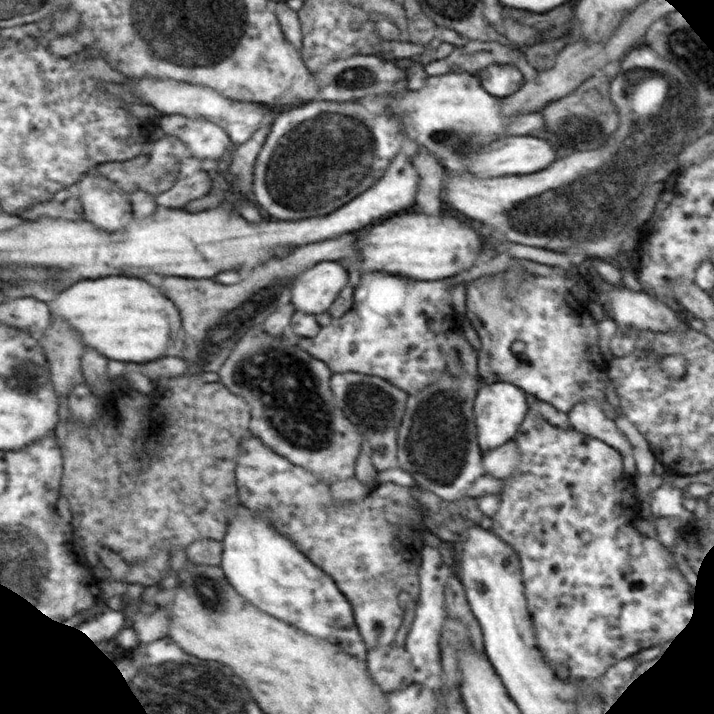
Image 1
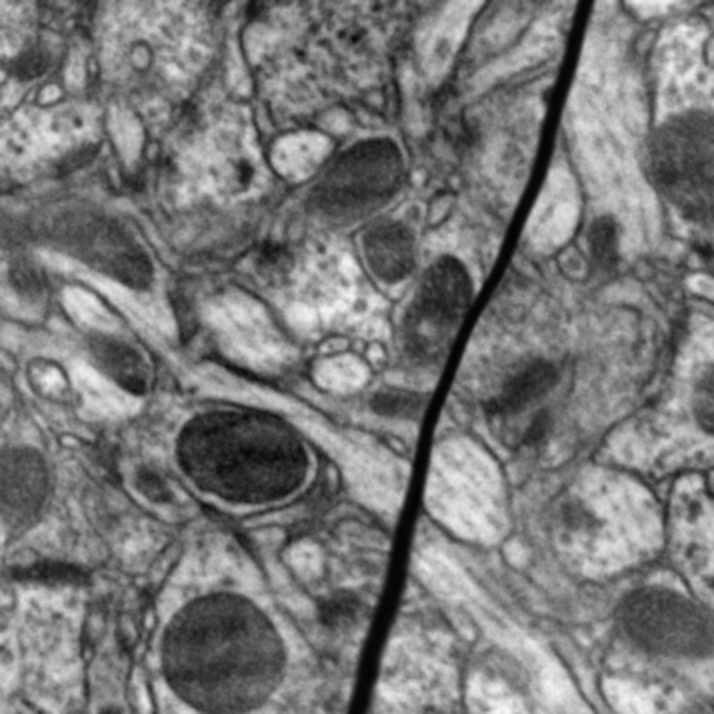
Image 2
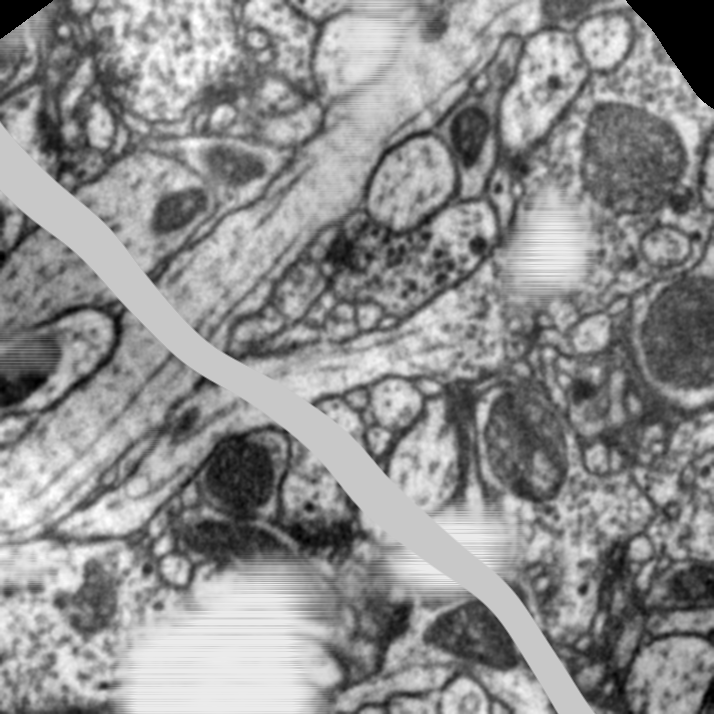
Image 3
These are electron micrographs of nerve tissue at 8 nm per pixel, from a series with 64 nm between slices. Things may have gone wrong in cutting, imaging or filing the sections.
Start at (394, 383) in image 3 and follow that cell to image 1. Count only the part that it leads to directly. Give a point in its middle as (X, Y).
(315, 288)

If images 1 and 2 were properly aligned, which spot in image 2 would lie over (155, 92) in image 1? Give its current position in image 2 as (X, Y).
(309, 624)

